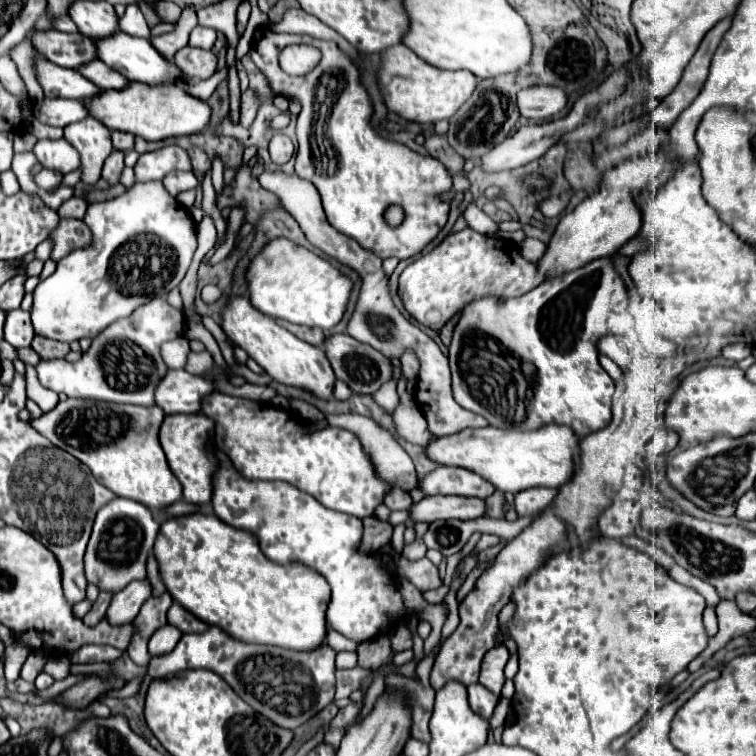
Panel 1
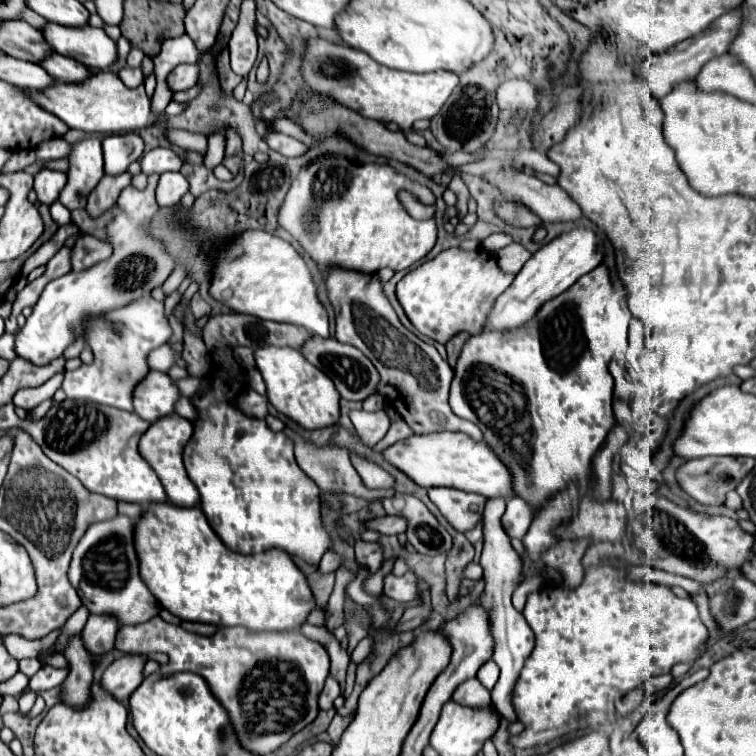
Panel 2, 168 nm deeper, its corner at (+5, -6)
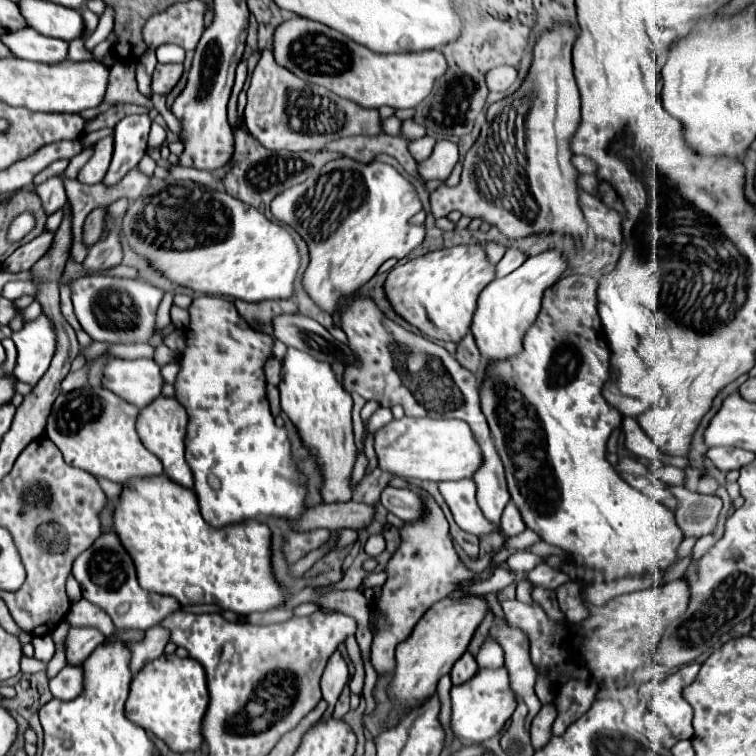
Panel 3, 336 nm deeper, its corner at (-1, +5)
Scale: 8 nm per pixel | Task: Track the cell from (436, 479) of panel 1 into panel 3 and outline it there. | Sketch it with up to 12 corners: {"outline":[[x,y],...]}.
{"outline":[[471,479],[441,481],[455,523],[473,535],[495,527],[477,505]]}

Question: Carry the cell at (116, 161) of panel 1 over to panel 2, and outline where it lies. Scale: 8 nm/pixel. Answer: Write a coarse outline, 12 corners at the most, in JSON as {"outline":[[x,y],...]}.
{"outline":[[131,174],[103,176],[87,198],[87,214],[99,218],[115,206]]}

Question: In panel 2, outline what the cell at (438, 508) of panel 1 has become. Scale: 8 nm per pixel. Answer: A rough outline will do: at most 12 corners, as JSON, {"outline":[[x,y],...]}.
{"outline":[[399,516],[373,518],[367,530],[379,534],[401,534],[407,528]]}

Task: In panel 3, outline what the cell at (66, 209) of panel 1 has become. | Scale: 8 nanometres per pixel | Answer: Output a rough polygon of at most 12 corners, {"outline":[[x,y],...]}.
{"outline":[[55,233],[39,235],[5,261],[9,273],[29,269],[49,251]]}

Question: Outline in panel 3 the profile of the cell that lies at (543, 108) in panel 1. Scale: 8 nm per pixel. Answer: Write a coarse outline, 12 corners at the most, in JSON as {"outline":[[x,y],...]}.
{"outline":[[495,67],[487,75],[491,91],[507,91],[517,79],[515,67]]}

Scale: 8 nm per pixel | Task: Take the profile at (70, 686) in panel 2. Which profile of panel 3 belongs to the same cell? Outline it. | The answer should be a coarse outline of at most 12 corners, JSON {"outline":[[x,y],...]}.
{"outline":[[65,665],[51,681],[53,697],[71,701],[83,691],[83,667]]}

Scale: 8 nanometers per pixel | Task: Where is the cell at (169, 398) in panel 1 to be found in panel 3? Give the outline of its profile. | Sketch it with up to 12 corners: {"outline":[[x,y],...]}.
{"outline":[[111,357],[105,389],[139,409],[165,383],[155,359]]}

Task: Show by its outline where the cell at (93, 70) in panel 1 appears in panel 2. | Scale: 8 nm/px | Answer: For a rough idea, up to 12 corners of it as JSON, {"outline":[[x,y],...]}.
{"outline":[[61,54],[49,56],[49,76],[81,82],[89,76],[83,64]]}

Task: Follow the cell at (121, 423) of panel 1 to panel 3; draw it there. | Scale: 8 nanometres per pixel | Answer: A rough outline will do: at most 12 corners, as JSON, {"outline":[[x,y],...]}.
{"outline":[[109,389],[55,399],[45,435],[69,465],[123,485],[163,473],[135,405]]}

